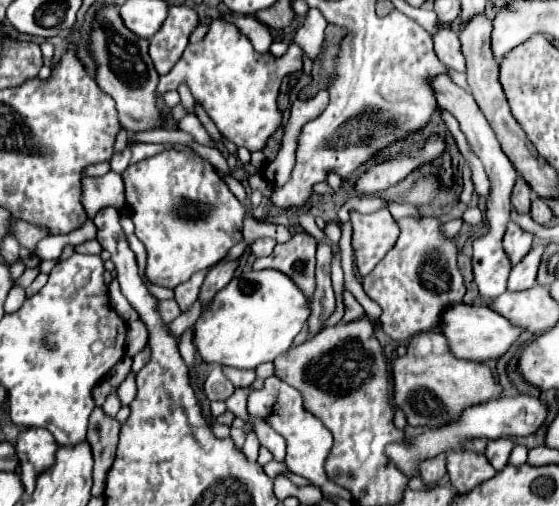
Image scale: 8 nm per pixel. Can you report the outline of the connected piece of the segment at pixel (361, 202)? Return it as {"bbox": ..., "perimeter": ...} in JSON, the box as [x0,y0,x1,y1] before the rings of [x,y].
{"bbox":[338,196,385,224],"perimeter":[[[353,196],[338,211],[338,219],[343,224],[347,222],[347,212],[351,209],[362,214],[372,213],[385,206],[385,202],[377,196]]]}

